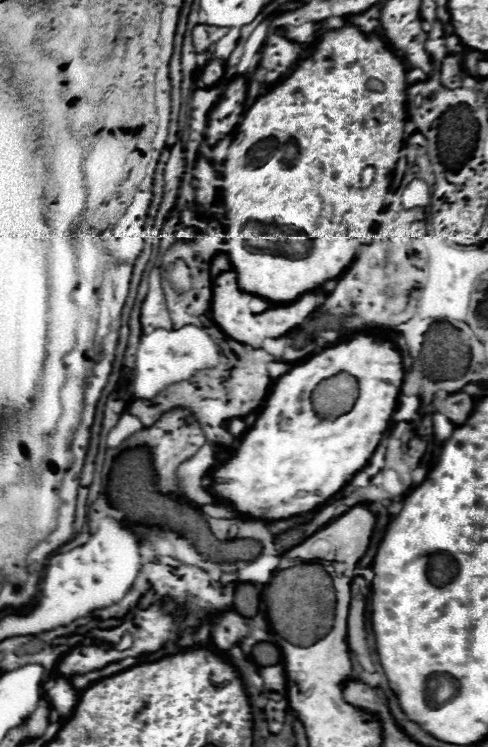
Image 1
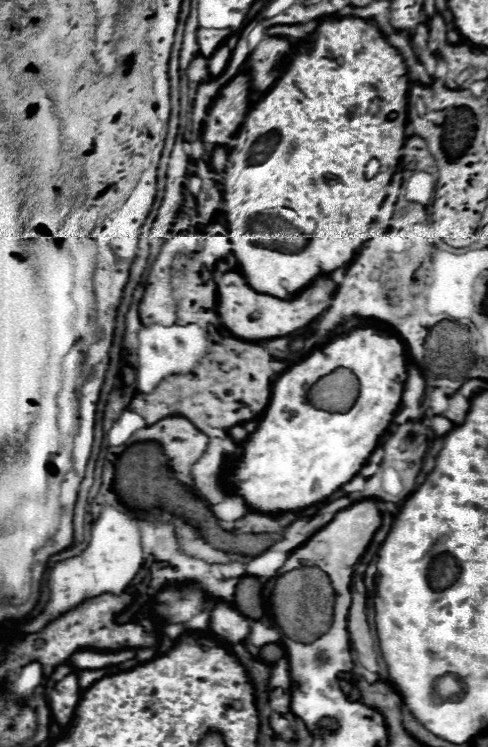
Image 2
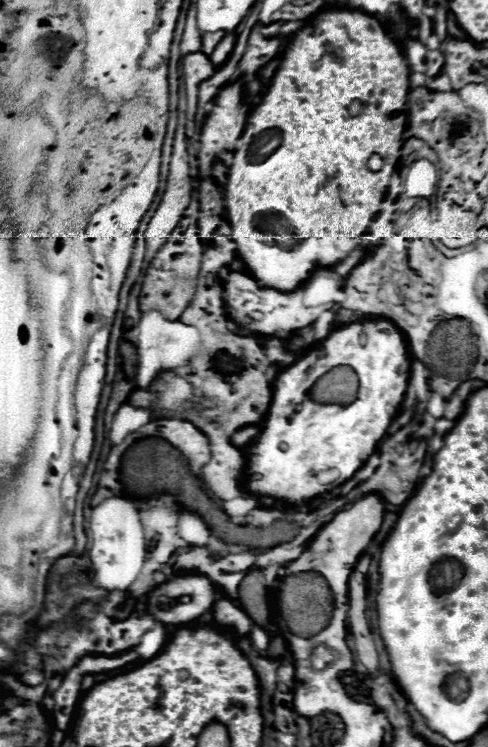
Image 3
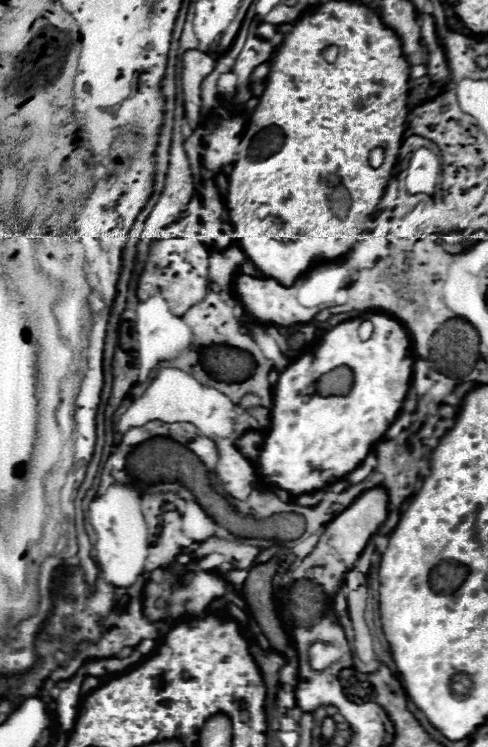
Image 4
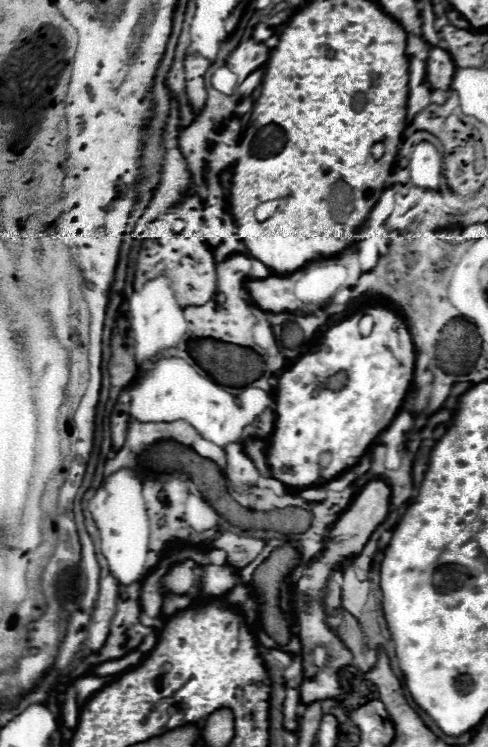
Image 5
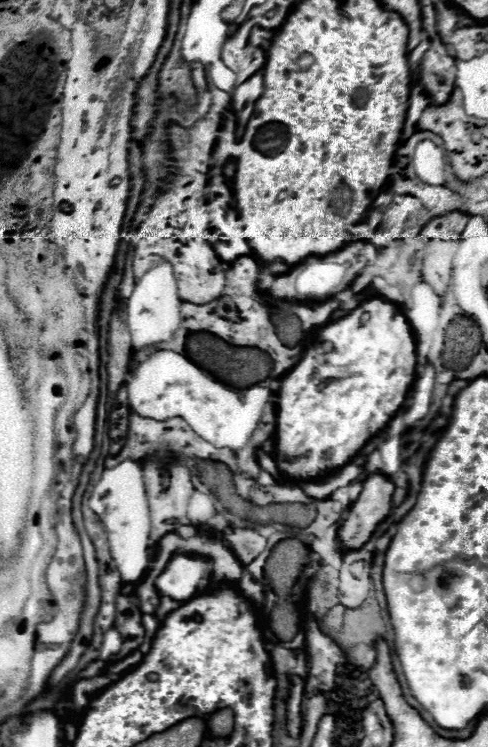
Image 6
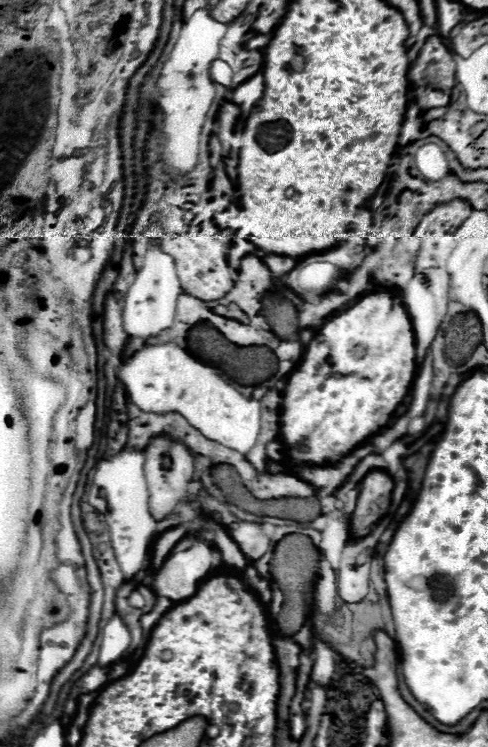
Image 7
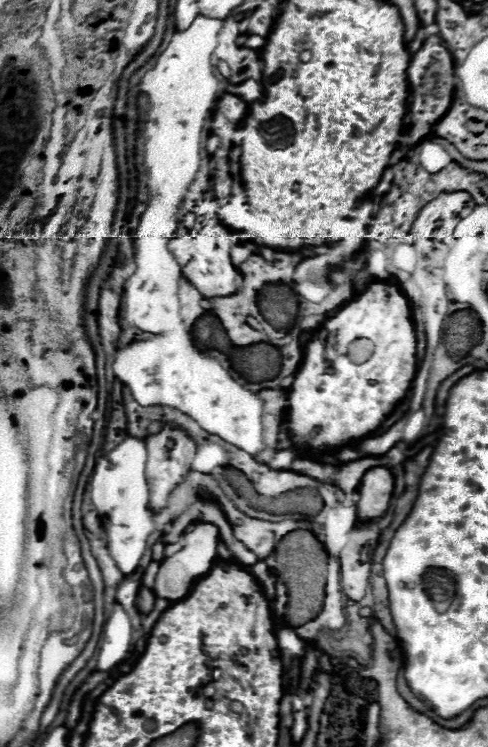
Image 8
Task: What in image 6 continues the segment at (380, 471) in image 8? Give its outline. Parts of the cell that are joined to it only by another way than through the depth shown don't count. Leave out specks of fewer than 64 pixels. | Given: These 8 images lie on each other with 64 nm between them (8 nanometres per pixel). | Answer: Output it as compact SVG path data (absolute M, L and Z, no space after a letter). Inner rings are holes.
M374 474L364 480L360 496L338 528L338 542L342 550L358 550L368 542L376 526L390 514L392 492L394 484L382 474Z

